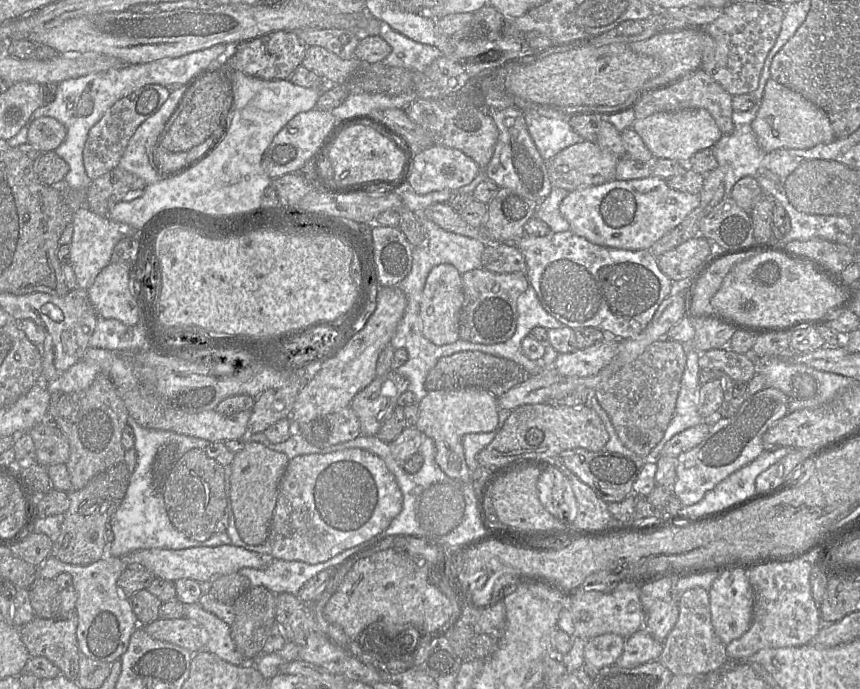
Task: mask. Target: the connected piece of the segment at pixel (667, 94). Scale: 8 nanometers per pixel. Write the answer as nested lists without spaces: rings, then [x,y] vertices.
[[[698,69],[667,86],[646,91],[639,103],[634,107],[635,118],[643,119],[660,112],[673,113],[702,108],[712,115],[722,134],[729,135],[734,131],[732,98],[733,96],[704,70]]]

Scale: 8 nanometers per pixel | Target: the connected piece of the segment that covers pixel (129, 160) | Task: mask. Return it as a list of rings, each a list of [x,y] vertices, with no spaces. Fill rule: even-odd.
[[[188,84],[171,90],[160,109],[136,129],[119,161],[119,167],[142,178],[146,184],[160,180],[160,175],[149,162],[151,145],[177,109],[187,88]]]

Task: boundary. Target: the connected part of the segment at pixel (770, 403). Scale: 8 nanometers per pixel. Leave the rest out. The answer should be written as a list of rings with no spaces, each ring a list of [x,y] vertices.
[[[766,387],[747,397],[737,412],[730,417],[722,417],[710,430],[703,441],[696,447],[677,456],[676,481],[673,493],[682,506],[690,506],[699,502],[704,494],[733,472],[756,459],[765,449],[763,436],[777,421],[789,412],[789,397],[777,388]]]

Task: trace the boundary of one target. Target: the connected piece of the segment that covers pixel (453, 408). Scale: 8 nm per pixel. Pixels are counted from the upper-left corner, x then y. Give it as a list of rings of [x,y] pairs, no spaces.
[[[468,387],[460,389],[442,389],[428,391],[418,403],[418,420],[416,427],[430,437],[436,447],[435,461],[449,477],[463,482],[471,482],[462,438],[470,433],[485,433],[494,430],[498,425],[499,405],[497,397],[489,391]]]

